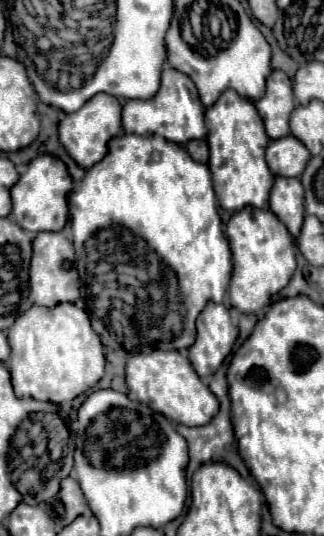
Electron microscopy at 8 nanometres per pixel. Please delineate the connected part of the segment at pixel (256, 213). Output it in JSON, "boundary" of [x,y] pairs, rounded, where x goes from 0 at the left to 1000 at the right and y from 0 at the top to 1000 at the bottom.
{"boundary":[[[756,386],[731,394],[701,416],[701,446],[719,476],[719,517],[707,532],[707,558],[744,584],[793,584],[824,573],[836,558],[898,524],[910,509],[910,446],[830,390]]]}

